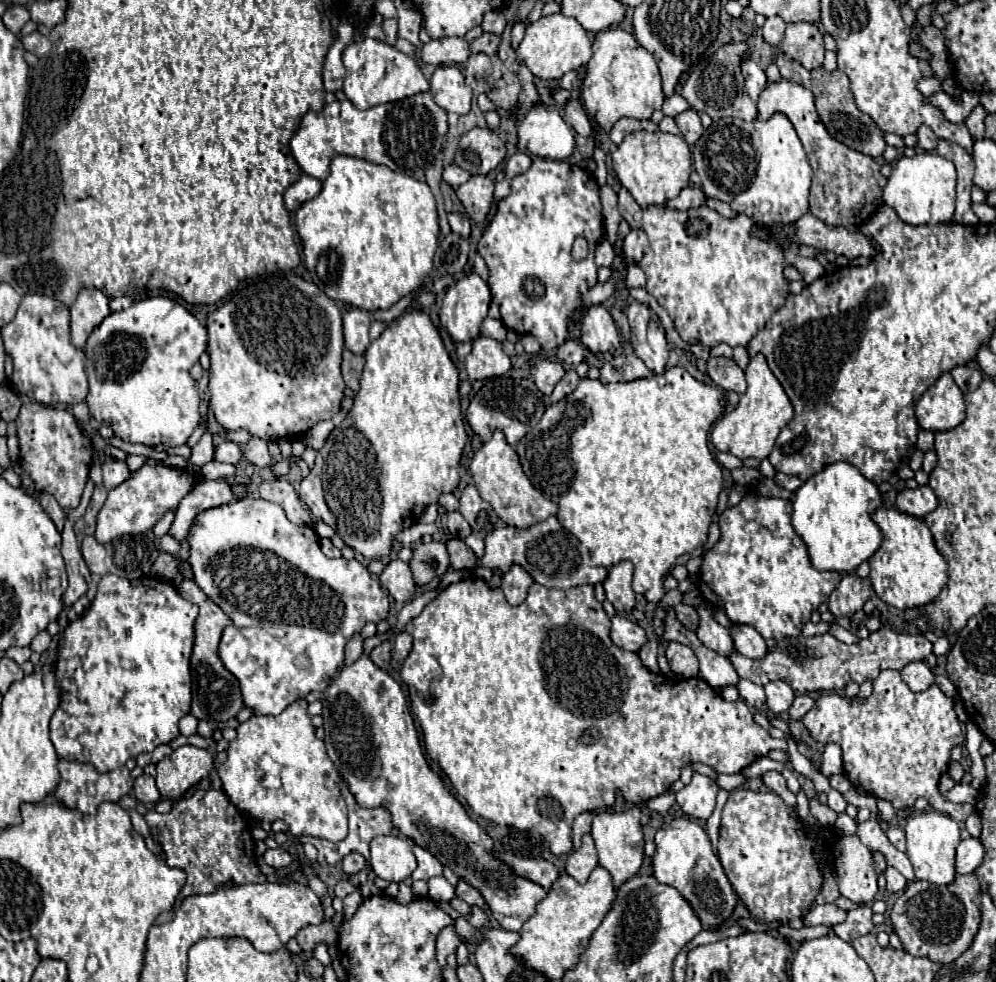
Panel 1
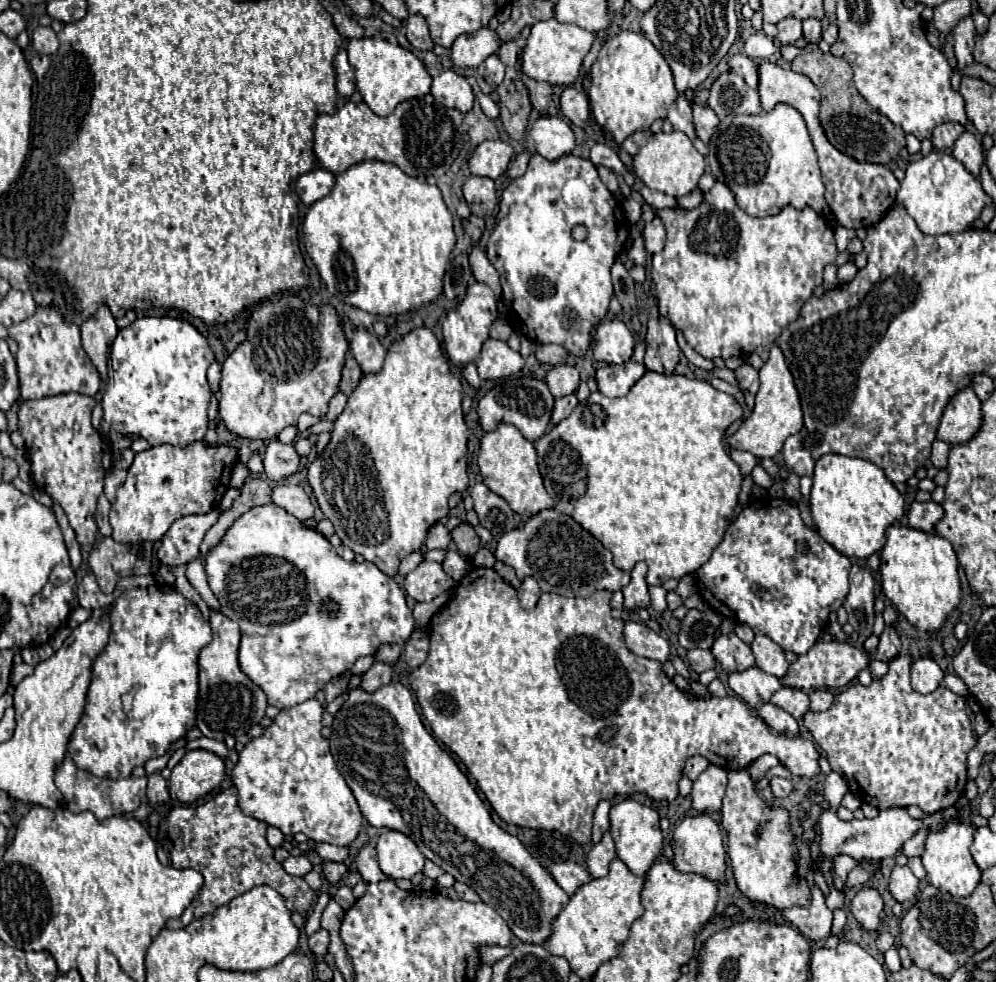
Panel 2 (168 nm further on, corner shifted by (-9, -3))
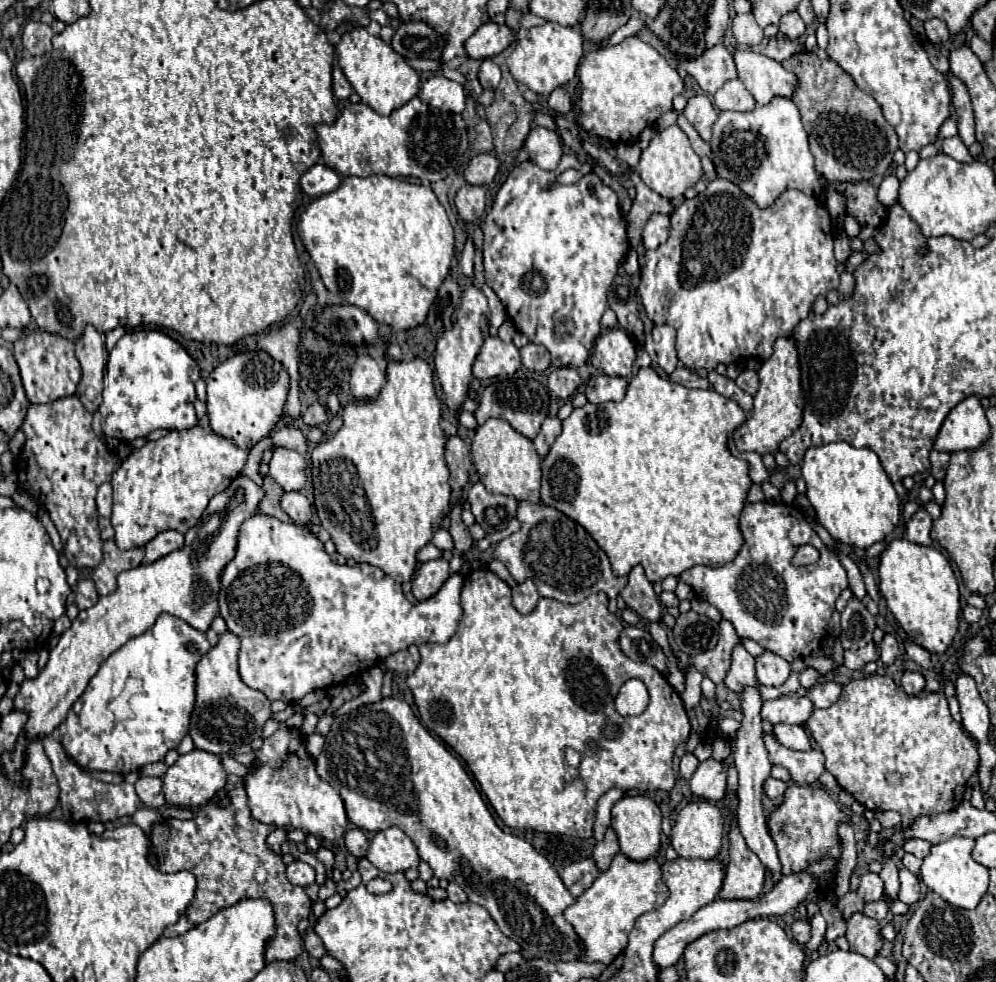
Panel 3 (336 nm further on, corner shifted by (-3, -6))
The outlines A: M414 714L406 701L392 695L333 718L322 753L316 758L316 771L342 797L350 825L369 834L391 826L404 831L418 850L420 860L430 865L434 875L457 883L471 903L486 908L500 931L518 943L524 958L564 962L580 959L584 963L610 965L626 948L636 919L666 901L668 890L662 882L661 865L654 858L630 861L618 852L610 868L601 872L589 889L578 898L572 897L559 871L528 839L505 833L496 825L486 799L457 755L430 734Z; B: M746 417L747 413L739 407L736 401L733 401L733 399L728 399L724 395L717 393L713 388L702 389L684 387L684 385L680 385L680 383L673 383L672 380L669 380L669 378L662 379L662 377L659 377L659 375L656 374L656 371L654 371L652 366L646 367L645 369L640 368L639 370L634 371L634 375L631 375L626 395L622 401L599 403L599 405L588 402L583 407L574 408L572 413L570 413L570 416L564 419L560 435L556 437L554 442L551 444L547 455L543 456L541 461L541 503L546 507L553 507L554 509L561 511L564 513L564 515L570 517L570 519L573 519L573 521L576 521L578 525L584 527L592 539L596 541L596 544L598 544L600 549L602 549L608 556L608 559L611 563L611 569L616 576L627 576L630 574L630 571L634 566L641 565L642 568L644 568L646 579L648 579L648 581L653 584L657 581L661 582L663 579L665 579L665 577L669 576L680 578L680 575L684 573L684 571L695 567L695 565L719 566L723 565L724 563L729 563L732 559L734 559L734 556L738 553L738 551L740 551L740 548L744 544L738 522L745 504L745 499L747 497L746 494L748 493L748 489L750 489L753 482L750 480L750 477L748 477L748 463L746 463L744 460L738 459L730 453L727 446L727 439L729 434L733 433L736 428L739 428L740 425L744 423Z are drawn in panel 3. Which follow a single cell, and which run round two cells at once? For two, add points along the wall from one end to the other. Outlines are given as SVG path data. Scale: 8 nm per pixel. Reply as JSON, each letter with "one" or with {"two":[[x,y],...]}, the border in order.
{"A":{"two":[[575,898],[562,914],[572,927],[581,945],[580,958]]},"B":"one"}

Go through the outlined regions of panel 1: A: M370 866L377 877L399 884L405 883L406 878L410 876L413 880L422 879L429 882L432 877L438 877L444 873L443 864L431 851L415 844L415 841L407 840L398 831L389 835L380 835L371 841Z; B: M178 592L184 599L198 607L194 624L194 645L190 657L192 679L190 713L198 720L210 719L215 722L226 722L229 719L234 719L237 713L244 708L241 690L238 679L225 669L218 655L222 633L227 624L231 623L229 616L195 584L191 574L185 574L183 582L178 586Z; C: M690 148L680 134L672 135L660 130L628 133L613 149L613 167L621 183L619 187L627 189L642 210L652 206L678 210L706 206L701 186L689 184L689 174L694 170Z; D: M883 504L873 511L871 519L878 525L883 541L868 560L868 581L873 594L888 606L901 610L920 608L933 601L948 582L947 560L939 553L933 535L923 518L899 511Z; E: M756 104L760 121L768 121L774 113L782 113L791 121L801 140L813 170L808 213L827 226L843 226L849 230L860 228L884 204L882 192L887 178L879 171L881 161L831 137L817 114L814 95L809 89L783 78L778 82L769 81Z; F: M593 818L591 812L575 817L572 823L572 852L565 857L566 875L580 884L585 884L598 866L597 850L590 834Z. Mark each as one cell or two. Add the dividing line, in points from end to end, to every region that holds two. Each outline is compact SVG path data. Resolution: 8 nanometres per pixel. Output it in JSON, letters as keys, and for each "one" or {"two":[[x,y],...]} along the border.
{"A":{"two":[[408,840],[407,842],[417,864],[410,875]]},"B":"one","C":{"two":[[689,185],[671,198],[666,205]]},"D":"one","E":"one","F":{"two":[[589,834],[584,834],[580,839],[578,847],[572,850]]}}

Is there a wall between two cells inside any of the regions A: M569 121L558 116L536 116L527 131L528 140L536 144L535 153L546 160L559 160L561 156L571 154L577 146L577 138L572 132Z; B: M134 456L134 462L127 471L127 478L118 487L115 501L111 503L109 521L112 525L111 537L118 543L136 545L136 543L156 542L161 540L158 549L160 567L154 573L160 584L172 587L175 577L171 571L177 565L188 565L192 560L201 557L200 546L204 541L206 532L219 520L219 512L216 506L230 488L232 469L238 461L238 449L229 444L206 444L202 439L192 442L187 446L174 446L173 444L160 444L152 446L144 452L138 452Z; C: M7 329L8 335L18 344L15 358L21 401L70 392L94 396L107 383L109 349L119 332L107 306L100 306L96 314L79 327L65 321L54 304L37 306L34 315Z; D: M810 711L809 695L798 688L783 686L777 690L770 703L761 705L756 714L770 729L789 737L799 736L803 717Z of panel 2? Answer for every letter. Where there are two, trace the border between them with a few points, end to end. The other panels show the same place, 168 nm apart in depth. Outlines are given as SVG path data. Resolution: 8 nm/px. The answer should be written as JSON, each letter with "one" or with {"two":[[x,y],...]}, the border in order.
{"A":"one","B":{"two":[[215,509],[212,508],[201,514],[183,515],[163,534],[161,539]]},"C":{"two":[[79,326],[81,347],[97,371],[103,385]]},"D":{"two":[[770,703],[783,708],[800,722]]}}

